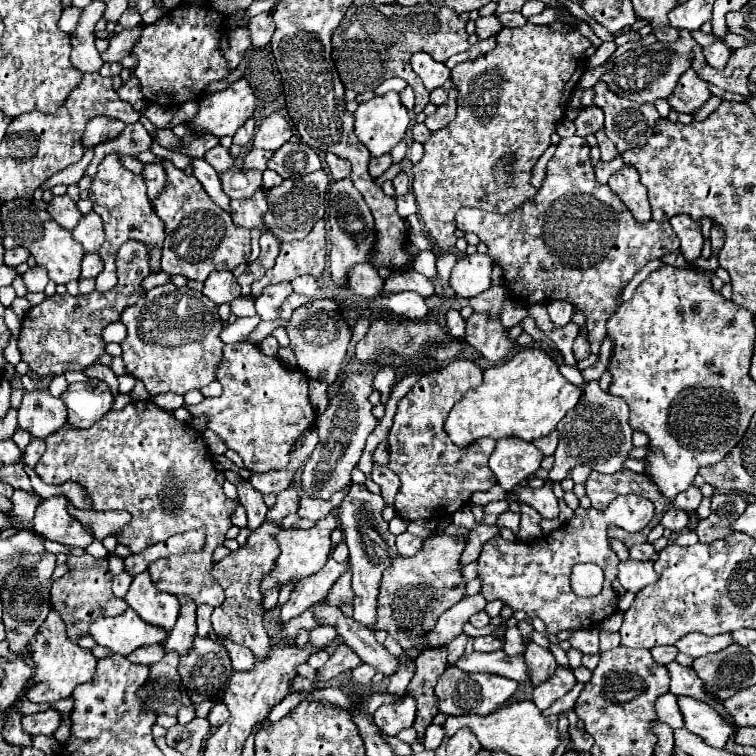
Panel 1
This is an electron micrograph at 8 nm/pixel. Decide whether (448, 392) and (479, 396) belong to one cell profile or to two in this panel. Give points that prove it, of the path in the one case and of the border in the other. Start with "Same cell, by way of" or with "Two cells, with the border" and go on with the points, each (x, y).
Two cells, with the border (483, 371), (484, 380), (481, 382), (481, 385), (468, 391), (460, 401), (453, 404), (448, 419), (444, 423), (446, 432)

